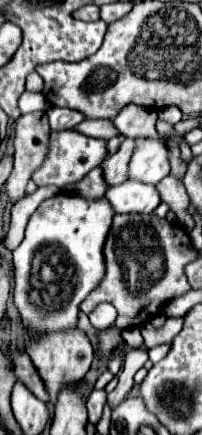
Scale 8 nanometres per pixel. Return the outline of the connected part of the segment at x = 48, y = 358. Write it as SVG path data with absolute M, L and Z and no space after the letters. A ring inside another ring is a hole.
M79 329L43 335L43 337L27 337L25 351L33 359L33 365L37 367L37 371L47 387L49 401L53 405L57 403L57 395L63 391L65 383L71 385L71 383L79 383L81 379L85 379L85 375L93 363L93 347L91 347L89 339L85 337L85 333L81 333Z

